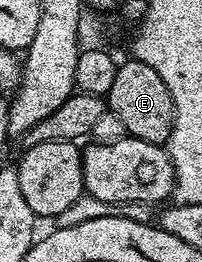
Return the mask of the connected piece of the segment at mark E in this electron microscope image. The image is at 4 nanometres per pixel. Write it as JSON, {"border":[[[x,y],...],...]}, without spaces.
{"border":[[[132,57],[126,59],[126,63],[122,62],[115,73],[115,81],[107,96],[108,110],[113,111],[115,117],[119,117],[119,121],[123,121],[126,132],[132,138],[142,139],[154,145],[168,144],[173,128],[171,89],[167,89],[167,85],[163,85],[163,77],[159,77],[159,73],[155,73],[155,69],[151,69],[151,65],[143,65],[143,61]]]}

